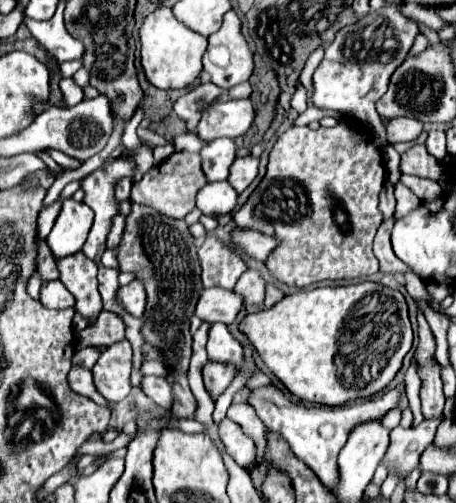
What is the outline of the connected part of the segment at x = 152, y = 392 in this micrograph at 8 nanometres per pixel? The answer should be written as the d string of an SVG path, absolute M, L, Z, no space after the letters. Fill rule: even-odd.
M144 376L142 378L142 386L140 390L158 406L168 408L172 404L172 394L170 394L170 384L166 382L166 378L158 378L158 376Z

